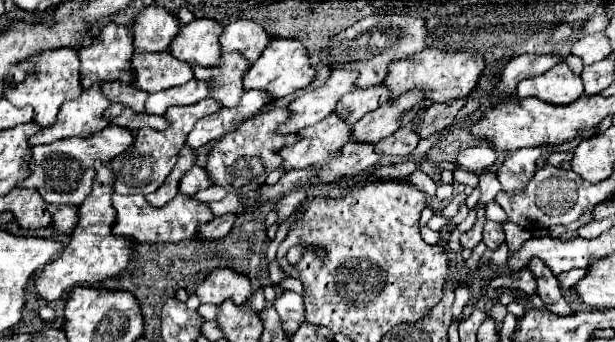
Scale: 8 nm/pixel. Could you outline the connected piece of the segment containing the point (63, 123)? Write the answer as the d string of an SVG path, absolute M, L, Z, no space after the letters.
M100 82L90 86L72 102L64 102L54 126L42 128L38 134L28 138L30 146L36 144L50 144L62 138L88 138L94 132L100 132L108 126L108 122L102 118L102 112L110 106L110 102L104 98L100 90Z

